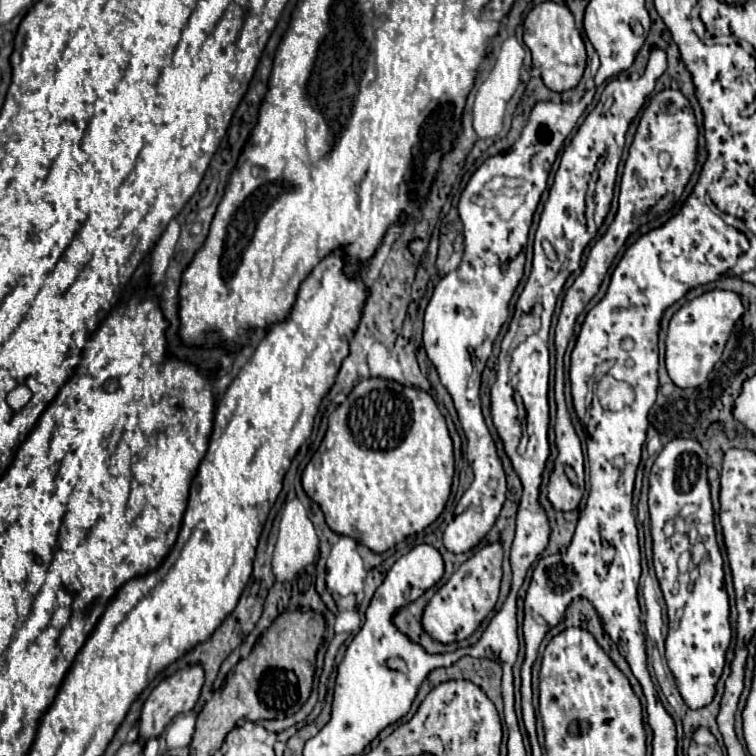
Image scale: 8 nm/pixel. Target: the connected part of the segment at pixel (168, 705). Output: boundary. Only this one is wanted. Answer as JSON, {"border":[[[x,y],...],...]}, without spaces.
{"border":[[[191,664],[189,668],[177,670],[175,674],[163,678],[163,680],[151,690],[147,702],[143,704],[139,740],[141,740],[141,742],[147,742],[149,738],[159,736],[159,734],[165,730],[165,726],[171,722],[171,718],[175,718],[177,714],[183,714],[183,712],[193,710],[193,706],[195,706],[197,700],[199,700],[203,682],[205,682],[205,670],[203,670],[201,664]]]}

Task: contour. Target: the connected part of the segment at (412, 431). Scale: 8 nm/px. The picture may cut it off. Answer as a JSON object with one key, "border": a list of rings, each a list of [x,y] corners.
{"border":[[[367,378],[361,380],[347,400],[337,406],[329,418],[327,434],[303,470],[303,490],[315,500],[335,534],[351,536],[373,552],[385,552],[407,536],[425,530],[443,512],[451,494],[455,474],[453,440],[447,422],[435,400],[413,386],[403,386],[395,380]]]}

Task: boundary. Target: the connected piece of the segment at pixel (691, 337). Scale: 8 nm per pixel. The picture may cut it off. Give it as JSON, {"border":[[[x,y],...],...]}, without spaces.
{"border":[[[711,290],[693,298],[689,304],[681,306],[673,314],[667,332],[665,358],[667,358],[667,372],[679,388],[695,388],[709,378],[713,366],[719,362],[723,354],[723,348],[727,344],[733,326],[737,324],[737,320],[741,320],[741,316],[745,316],[745,312],[747,308],[743,304],[741,294],[733,290]]]}

